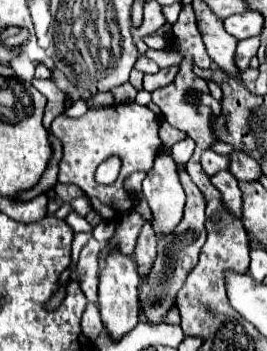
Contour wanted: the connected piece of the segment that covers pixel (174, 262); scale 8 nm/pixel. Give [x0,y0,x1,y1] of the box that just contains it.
[139,171,207,323]

